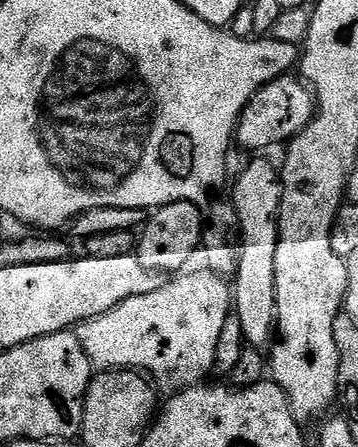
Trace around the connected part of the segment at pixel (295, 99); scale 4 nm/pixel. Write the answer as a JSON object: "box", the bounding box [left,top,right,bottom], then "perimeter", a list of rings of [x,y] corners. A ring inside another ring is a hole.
{"box":[236,74,316,154],"perimeter":[[[287,74],[281,80],[274,80],[270,84],[266,84],[258,91],[257,99],[259,101],[266,100],[266,104],[258,104],[259,102],[251,102],[247,104],[246,111],[242,113],[238,127],[236,129],[236,144],[242,148],[247,148],[248,151],[254,152],[250,154],[258,154],[261,148],[270,148],[273,144],[285,145],[287,142],[294,139],[298,133],[302,132],[306,125],[312,119],[312,113],[316,108],[316,100],[312,95],[311,89],[305,83],[294,81],[293,75]]]}

